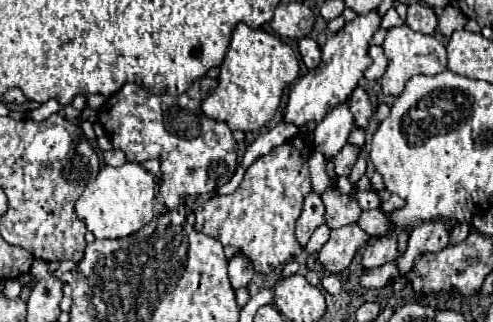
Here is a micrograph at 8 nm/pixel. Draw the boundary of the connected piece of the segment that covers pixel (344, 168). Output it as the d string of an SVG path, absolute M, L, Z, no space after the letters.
M349 143L339 151L339 155L333 159L335 161L335 173L337 173L337 177L349 177L351 169L353 169L353 165L357 161L357 155L359 155L359 149L349 145Z

